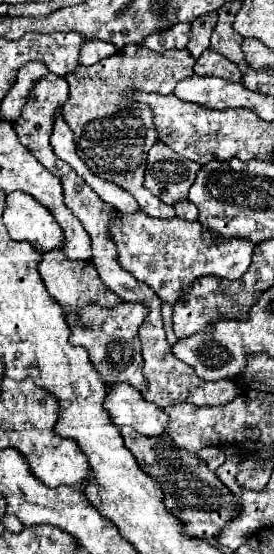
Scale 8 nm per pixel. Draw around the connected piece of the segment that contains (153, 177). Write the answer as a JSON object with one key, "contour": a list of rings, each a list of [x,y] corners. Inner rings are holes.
{"contour":[[[158,142],[148,152],[144,186],[164,204],[174,206],[186,200],[198,168],[200,164],[180,158],[172,148]]]}

